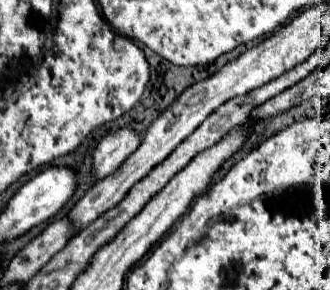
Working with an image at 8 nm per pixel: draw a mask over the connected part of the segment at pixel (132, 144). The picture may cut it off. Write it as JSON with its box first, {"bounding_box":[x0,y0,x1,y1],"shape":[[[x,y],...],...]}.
{"bounding_box":[94,127,142,179],"shape":[[[122,127],[122,129],[106,135],[94,151],[96,177],[104,179],[110,173],[114,173],[120,167],[120,163],[138,149],[140,143],[142,143],[142,135],[128,127]]]}

